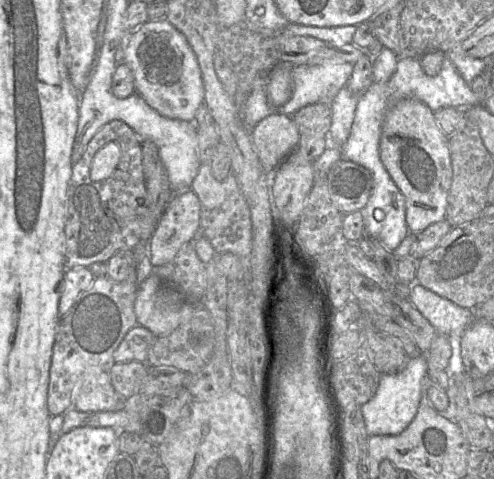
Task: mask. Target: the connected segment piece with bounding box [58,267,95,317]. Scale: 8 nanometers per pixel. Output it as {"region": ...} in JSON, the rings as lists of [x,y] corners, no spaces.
{"region":[[[88,267],[68,268],[64,272],[59,297],[59,315],[66,315],[94,281],[95,275]]]}

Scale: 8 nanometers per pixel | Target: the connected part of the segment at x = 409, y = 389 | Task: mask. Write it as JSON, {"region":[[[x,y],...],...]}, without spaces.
{"region":[[[420,354],[409,358],[402,370],[395,374],[381,374],[375,395],[361,406],[367,432],[372,435],[398,435],[412,422],[417,414],[426,388],[427,361]]]}

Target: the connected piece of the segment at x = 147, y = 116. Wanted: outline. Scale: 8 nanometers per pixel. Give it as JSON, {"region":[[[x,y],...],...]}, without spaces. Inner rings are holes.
{"region":[[[111,20],[110,25],[105,25],[100,56],[99,51],[96,51],[94,54],[94,70],[84,88],[79,90],[79,118],[71,155],[72,164],[82,157],[91,139],[106,123],[112,120],[120,120],[126,123],[142,141],[150,140],[157,146],[159,161],[167,170],[173,193],[191,189],[192,182],[201,165],[194,122],[171,119],[159,114],[136,92],[127,98],[117,98],[111,91],[112,78],[117,65],[108,64],[109,43],[112,43],[112,39],[115,37],[117,26],[121,26],[121,24]]]}

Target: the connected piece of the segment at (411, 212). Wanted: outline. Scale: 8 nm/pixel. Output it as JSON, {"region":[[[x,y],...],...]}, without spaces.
{"region":[[[404,98],[387,113],[380,138],[380,158],[405,197],[406,221],[410,232],[420,232],[446,217],[453,169],[449,137],[440,129],[425,103]]]}

